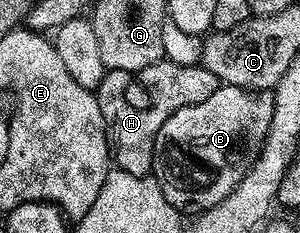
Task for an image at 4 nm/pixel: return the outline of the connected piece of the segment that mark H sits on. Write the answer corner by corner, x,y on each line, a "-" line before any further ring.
161,59
158,63
140,70
137,74
125,72
124,70
109,69
106,76
102,79
100,86
96,90
98,105
104,114
106,123
106,138
110,142
113,163
120,170
128,174
137,176
151,175
154,167
154,139
172,114
184,106
196,106
204,102
204,98
212,98
216,90
220,87
220,82
212,70
203,68
201,63
197,64
174,64
168,59

